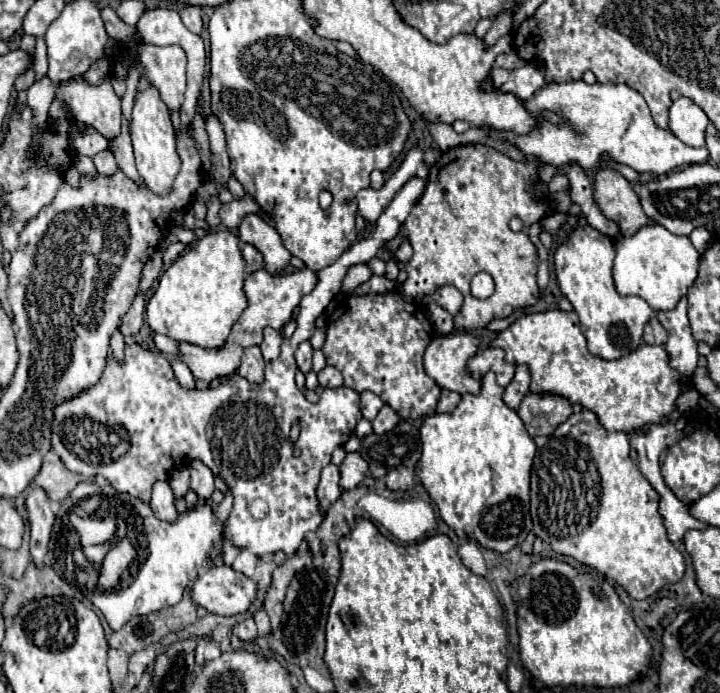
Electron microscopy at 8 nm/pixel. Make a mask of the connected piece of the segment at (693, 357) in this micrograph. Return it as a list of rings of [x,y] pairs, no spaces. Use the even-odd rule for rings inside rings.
[[[682,298],[674,310],[658,312],[658,320],[668,332],[668,342],[664,348],[670,354],[670,366],[676,368],[684,378],[690,378],[698,364],[698,342],[692,334],[686,308],[688,302]]]

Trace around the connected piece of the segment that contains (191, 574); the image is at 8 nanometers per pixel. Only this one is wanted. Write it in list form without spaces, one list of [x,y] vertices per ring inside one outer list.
[[[198,502],[194,510],[186,510],[186,514],[178,516],[178,522],[164,522],[156,516],[150,516],[150,506],[142,508],[142,512],[134,510],[138,518],[146,518],[136,540],[136,550],[148,550],[148,556],[132,578],[128,586],[120,586],[114,592],[106,594],[100,590],[90,592],[90,602],[104,614],[106,622],[112,630],[120,630],[132,616],[144,616],[156,612],[160,608],[178,604],[182,600],[184,590],[198,578],[202,570],[208,568],[208,560],[220,556],[220,542],[224,534],[224,524],[216,520],[214,510],[206,502]]]

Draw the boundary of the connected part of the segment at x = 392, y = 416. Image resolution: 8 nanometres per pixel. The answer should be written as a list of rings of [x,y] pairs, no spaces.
[[[386,404],[380,412],[378,412],[378,416],[372,420],[372,430],[374,430],[374,434],[384,434],[384,432],[390,432],[396,424],[398,424],[398,414]]]

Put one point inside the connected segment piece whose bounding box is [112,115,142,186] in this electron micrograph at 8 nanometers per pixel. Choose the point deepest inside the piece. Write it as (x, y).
(122, 146)

